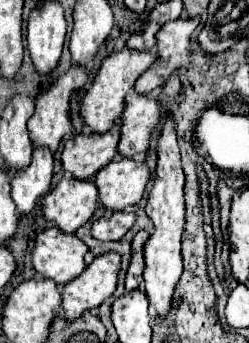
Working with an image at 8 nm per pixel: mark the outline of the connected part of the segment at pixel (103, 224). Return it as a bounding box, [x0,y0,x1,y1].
[91,210,135,242]

